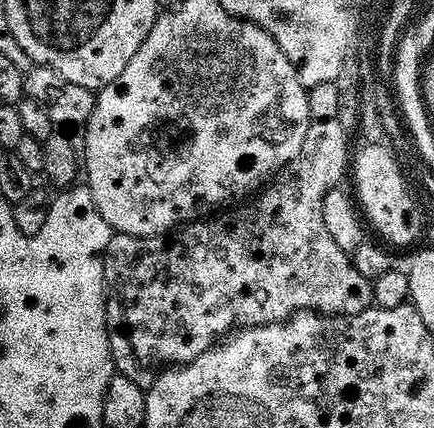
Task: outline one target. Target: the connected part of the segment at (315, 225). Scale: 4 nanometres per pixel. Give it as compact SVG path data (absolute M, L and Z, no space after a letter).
M316 119L309 125L305 133L305 142L297 157L293 157L282 171L274 176L258 193L252 194L246 201L240 202L240 207L232 206L230 209L220 210L210 217L200 217L166 235L121 235L112 234L109 245L103 254L103 285L107 296L107 332L111 356L115 362L118 374L129 377L138 387L144 389L151 386L155 376L160 371L180 363L188 363L193 357L199 357L209 348L214 347L224 337L245 327L256 327L266 323L279 323L288 319L297 311L317 311L321 315L356 315L371 302L371 280L361 277L351 263L351 256L336 245L333 236L327 232L325 217L321 217L321 205L325 205L325 193L334 187L340 186L344 181L343 174L349 171L349 151L347 155L347 131L342 127L339 119Z

